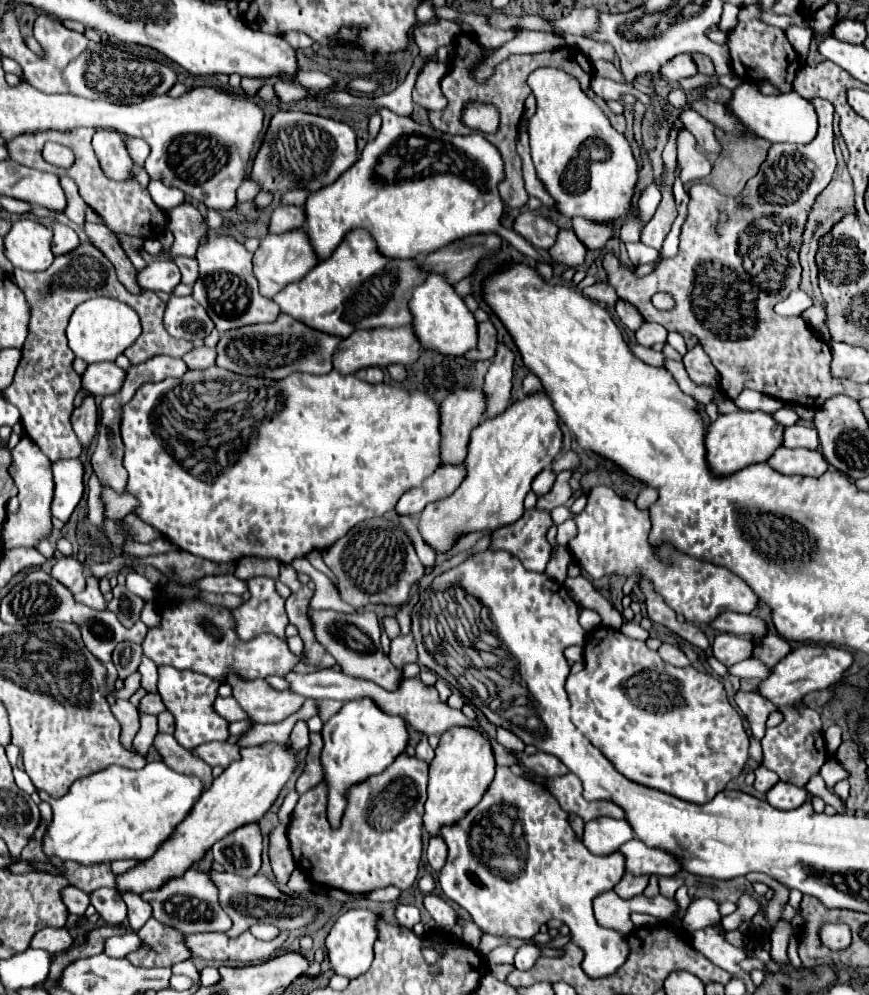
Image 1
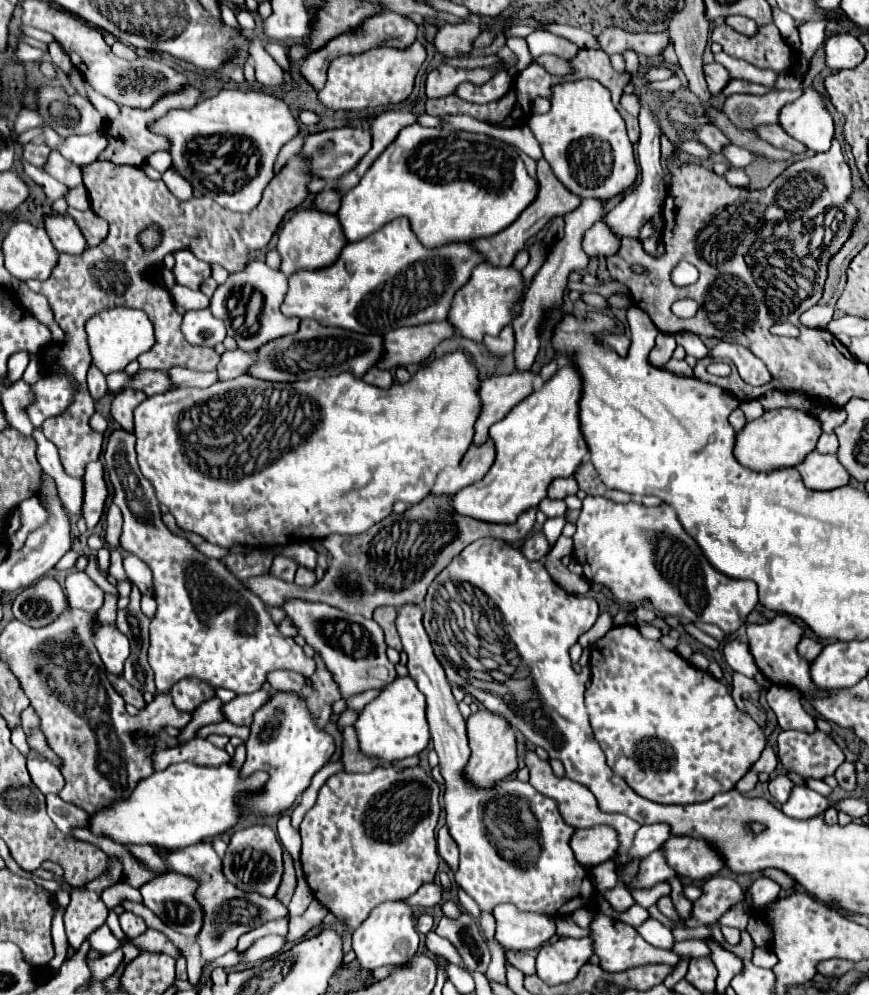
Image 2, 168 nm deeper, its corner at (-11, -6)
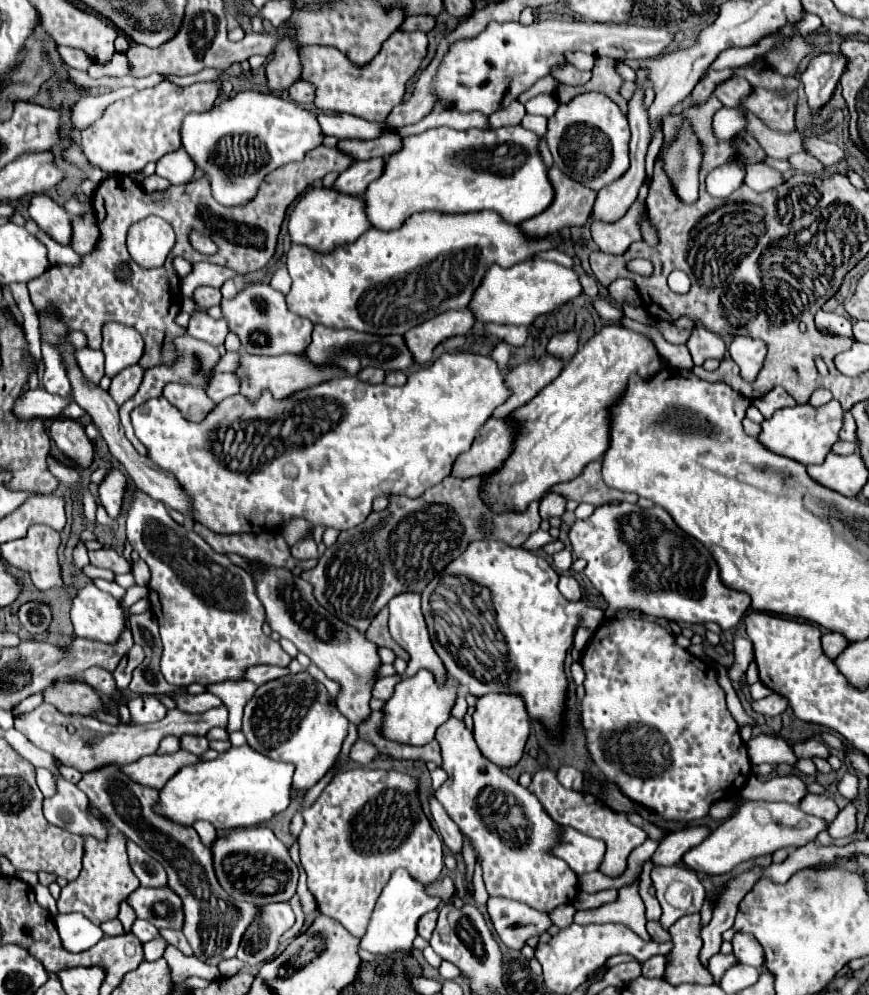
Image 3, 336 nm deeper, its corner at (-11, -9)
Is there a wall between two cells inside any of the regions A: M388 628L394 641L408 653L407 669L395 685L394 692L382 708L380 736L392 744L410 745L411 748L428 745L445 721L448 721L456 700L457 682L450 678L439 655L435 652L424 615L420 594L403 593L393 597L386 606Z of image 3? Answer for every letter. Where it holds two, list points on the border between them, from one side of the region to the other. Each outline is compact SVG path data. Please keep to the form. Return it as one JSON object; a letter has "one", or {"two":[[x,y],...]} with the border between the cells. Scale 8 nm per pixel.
{"A":{"two":[[404,676],[414,675],[421,668],[425,669],[438,683],[442,683],[448,676]]}}

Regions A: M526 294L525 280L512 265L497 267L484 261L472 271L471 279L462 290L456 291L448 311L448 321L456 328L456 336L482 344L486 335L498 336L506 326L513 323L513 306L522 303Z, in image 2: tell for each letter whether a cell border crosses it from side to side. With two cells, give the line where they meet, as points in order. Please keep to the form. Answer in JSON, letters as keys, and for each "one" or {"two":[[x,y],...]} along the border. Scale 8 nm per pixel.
{"A":"one"}

